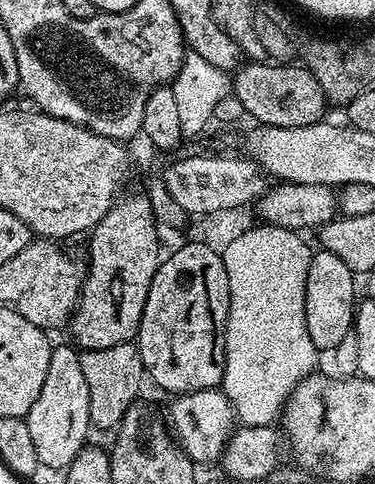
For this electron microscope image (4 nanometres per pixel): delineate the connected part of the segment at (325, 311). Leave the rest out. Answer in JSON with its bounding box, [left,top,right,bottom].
[305,251,357,350]

